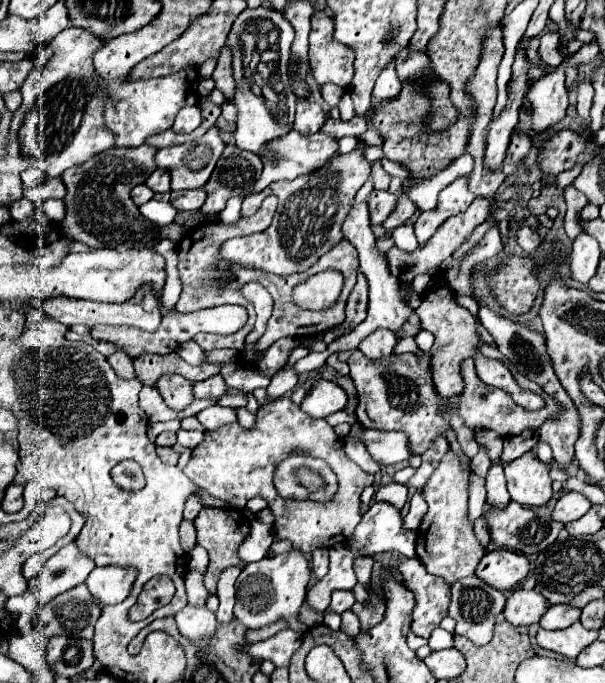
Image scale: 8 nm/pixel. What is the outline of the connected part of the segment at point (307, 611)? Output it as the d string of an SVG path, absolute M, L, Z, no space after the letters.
M304 601L300 608L298 620L307 625L308 628L312 628L312 626L322 624L323 613L316 612L316 610L312 610L312 608L308 606L308 603Z

